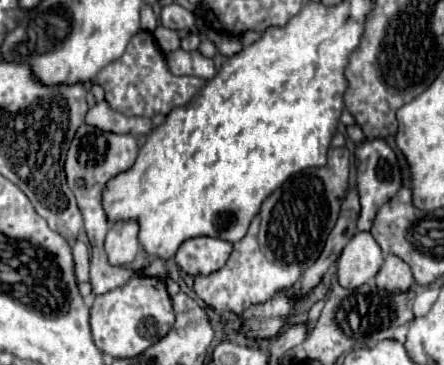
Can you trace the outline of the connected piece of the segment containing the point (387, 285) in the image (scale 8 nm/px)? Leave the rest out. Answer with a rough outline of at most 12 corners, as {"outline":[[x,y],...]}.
{"outline":[[385,258],[375,280],[381,290],[403,294],[413,284],[411,268]]}

